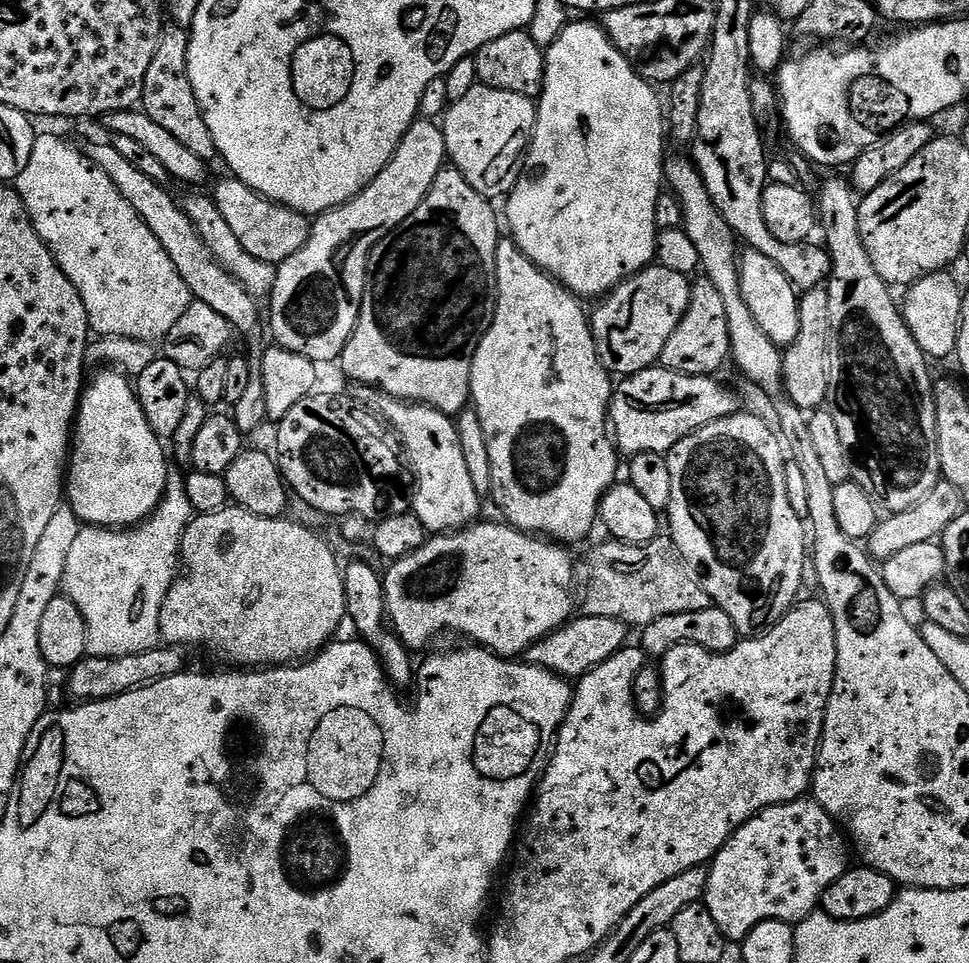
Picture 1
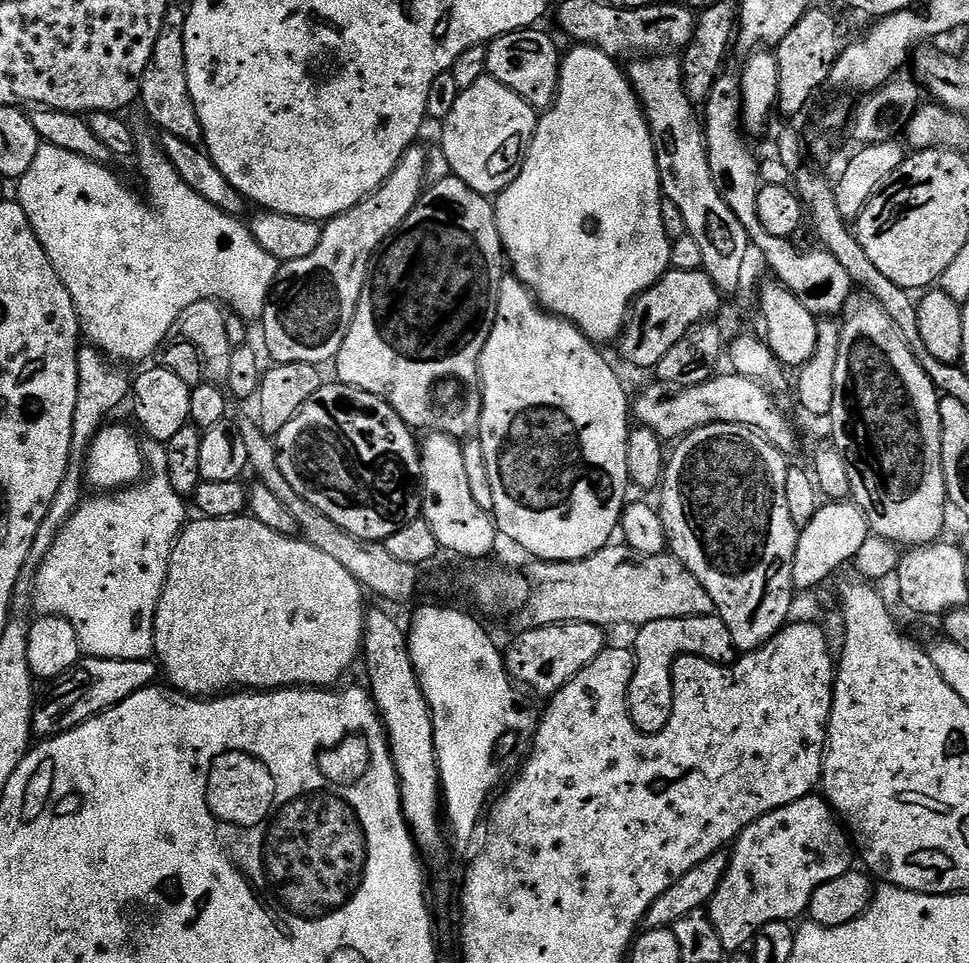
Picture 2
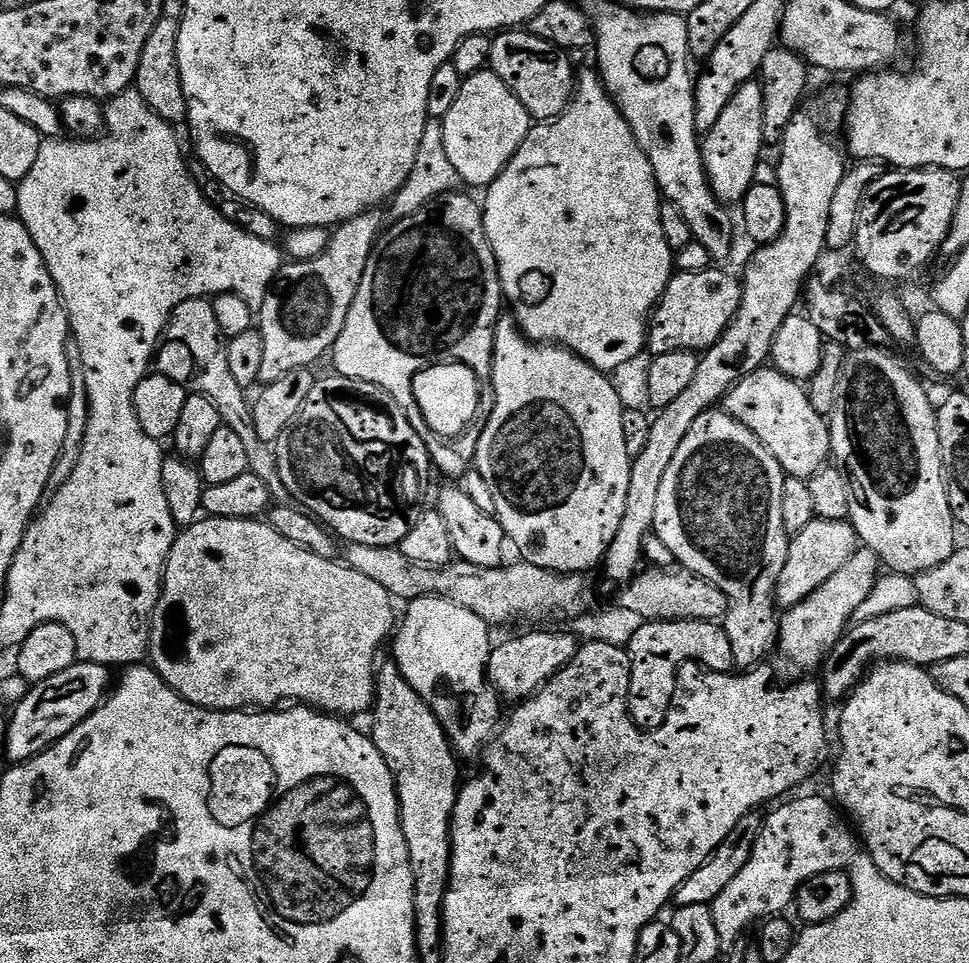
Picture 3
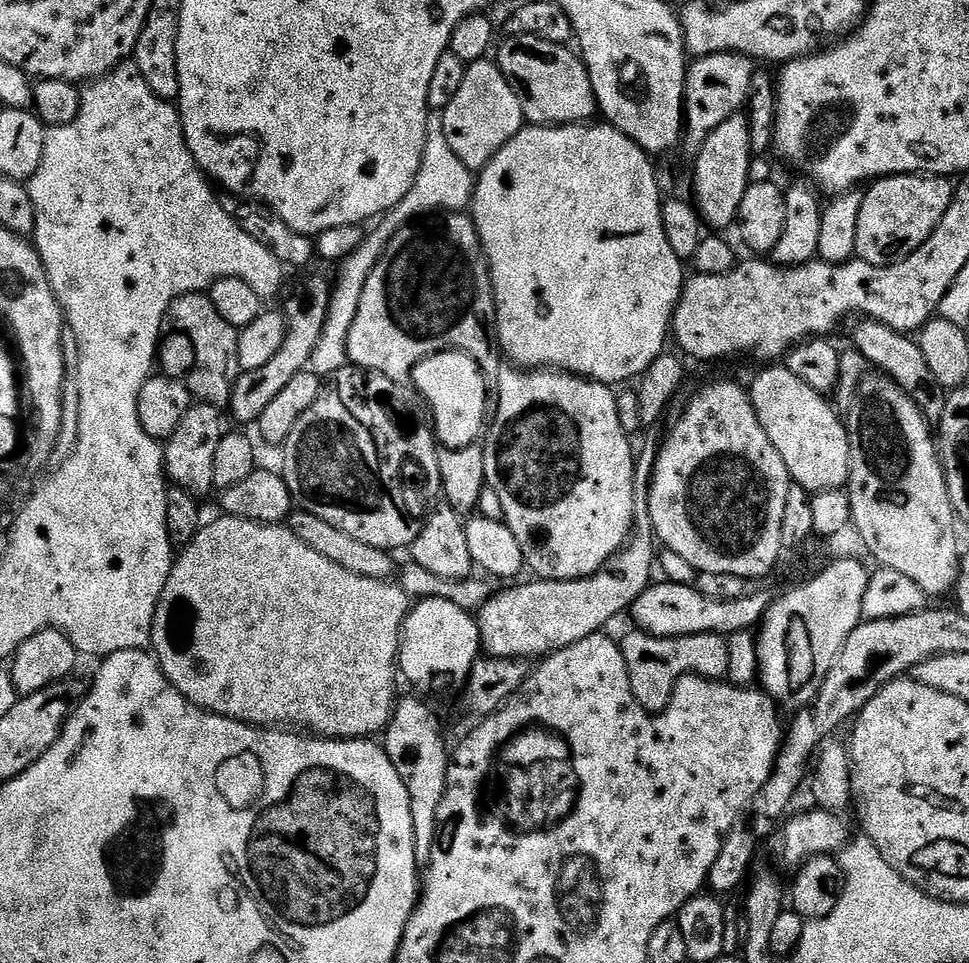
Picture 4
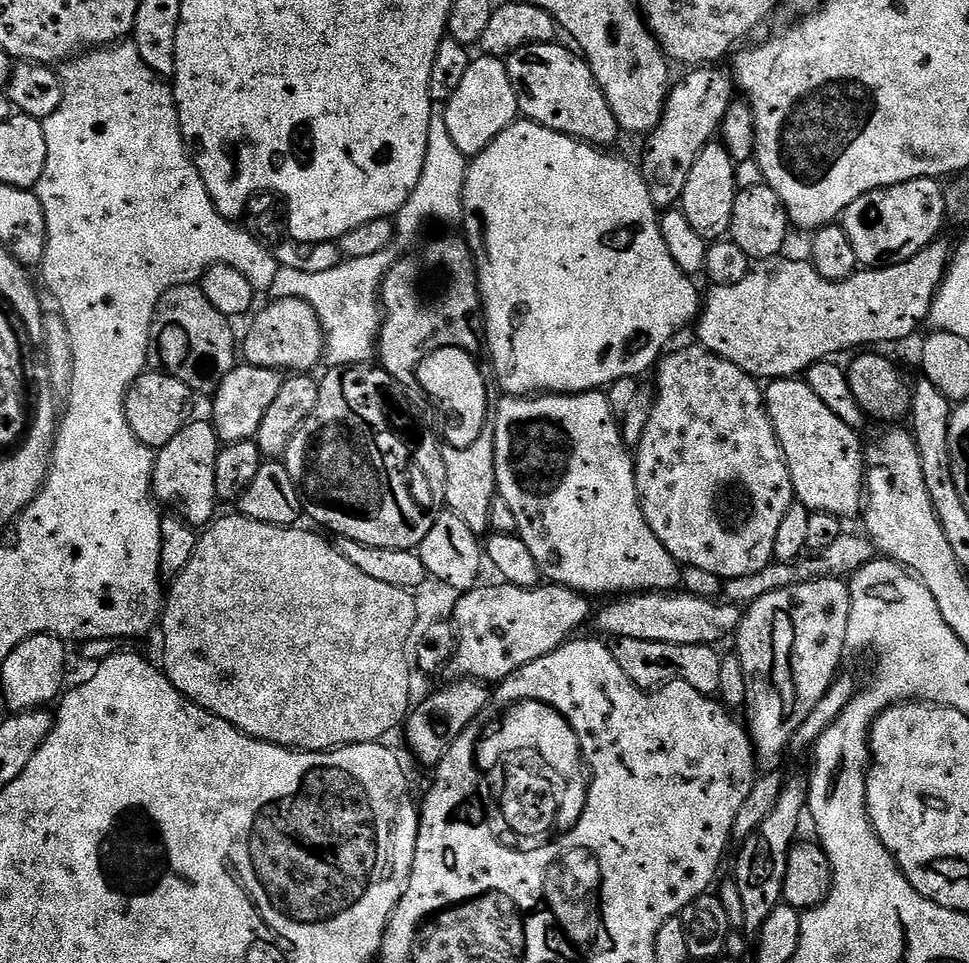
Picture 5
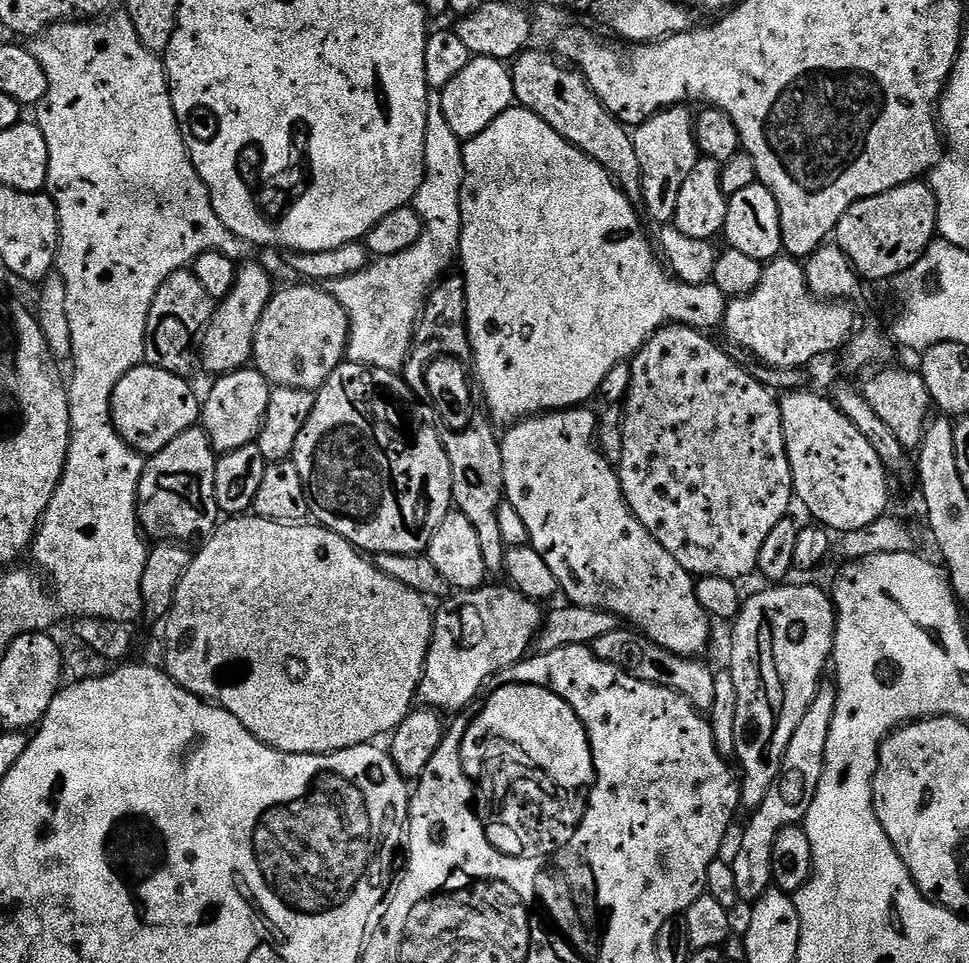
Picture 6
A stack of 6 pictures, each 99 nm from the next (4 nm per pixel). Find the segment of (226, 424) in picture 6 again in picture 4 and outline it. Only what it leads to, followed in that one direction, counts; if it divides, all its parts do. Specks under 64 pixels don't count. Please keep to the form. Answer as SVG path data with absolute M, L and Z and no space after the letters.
M320 276L298 285L293 290L292 297L285 302L284 312L282 311L285 330L278 354L274 354L274 358L270 358L266 366L253 372L240 372L235 377L230 409L232 408L232 416L238 423L255 425L262 410L270 406L271 400L292 381L294 374L303 372L309 367L314 346L318 346L318 338L322 338L322 330L326 326L326 314L331 297L329 281L324 281Z

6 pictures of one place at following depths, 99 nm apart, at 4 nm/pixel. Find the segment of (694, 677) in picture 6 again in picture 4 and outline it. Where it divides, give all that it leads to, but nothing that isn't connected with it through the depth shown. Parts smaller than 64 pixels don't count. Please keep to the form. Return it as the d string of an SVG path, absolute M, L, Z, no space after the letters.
M632 630L625 640L619 641L626 662L628 681L637 704L649 714L662 712L670 702L672 691L683 676L705 676L707 680L724 680L728 675L728 642L716 634L694 634L693 636L648 636L645 632Z

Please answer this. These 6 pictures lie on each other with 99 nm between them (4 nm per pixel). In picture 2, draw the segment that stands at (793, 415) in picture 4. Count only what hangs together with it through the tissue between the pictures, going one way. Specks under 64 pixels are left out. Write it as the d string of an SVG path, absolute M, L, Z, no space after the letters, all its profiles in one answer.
M716 374L700 385L681 387L679 390L667 383L649 383L635 393L631 415L637 425L649 428L665 442L679 441L702 426L745 424L747 428L759 432L781 452L791 453L791 448L796 444L796 436L792 433L791 422L772 405L773 393L745 376L727 375Z

